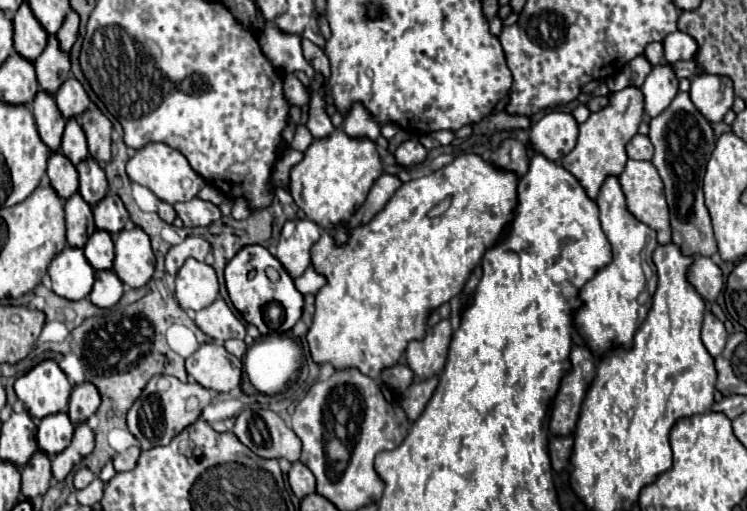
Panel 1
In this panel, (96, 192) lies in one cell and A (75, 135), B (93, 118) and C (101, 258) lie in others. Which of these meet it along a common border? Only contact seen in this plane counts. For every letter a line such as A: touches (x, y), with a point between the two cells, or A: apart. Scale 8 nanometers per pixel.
A: touches (82, 161)
B: touches (95, 160)
C: apart

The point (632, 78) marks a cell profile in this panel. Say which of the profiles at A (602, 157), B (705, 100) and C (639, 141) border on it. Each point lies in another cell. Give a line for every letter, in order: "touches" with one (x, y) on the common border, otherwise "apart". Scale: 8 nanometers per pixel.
A: touches (624, 88)
B: apart
C: apart

